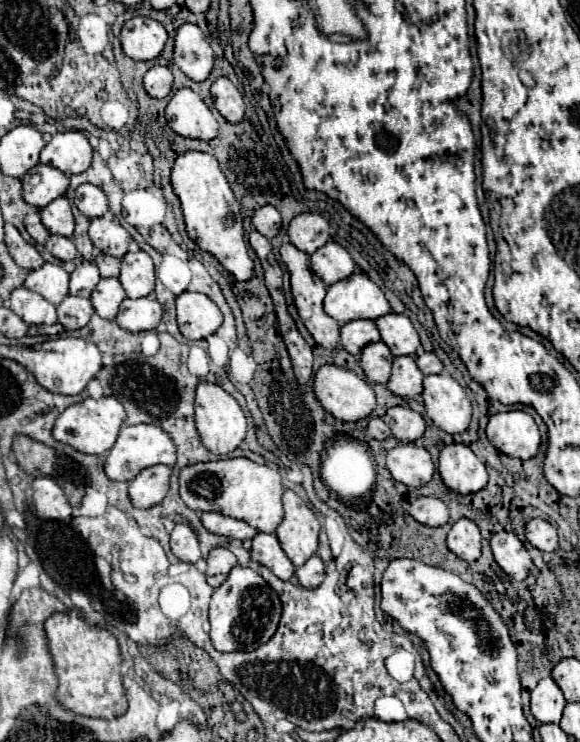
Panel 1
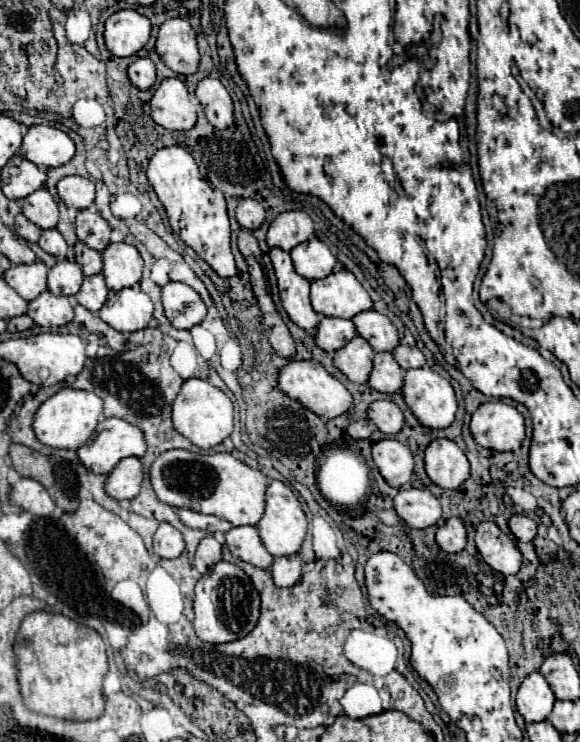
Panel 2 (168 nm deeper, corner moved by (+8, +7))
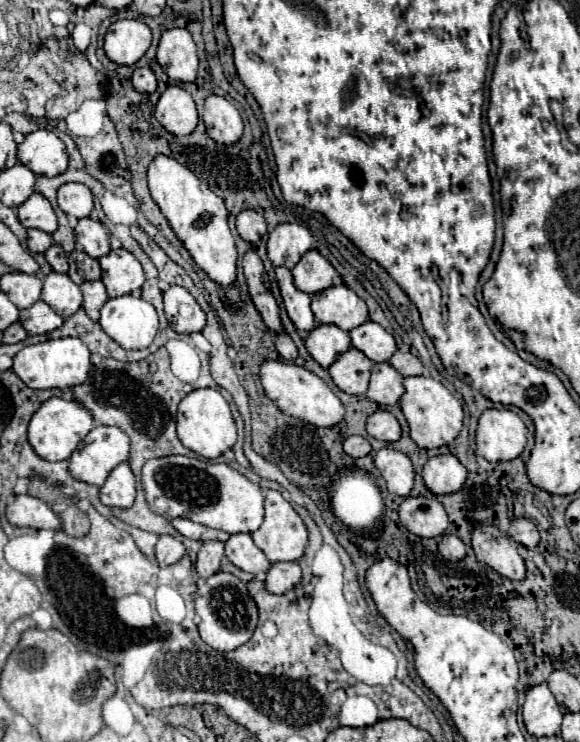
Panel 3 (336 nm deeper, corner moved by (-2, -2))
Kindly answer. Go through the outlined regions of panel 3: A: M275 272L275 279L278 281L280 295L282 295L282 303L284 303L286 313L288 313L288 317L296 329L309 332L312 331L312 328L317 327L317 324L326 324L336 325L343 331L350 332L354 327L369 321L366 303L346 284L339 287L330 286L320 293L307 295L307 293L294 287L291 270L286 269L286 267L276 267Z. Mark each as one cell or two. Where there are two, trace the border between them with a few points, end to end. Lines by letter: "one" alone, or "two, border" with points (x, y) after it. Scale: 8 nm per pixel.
A: two, border (311, 295), (309, 297), (310, 308), (313, 318), (317, 323)

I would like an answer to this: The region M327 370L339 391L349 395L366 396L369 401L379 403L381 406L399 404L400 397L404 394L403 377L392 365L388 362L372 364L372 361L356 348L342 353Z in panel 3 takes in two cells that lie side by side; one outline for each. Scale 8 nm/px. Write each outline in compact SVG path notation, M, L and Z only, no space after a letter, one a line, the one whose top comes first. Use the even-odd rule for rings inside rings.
M351 348L342 353L327 370L339 391L365 396L372 366L372 361L362 351Z
M388 362L373 364L365 396L369 401L379 403L381 406L399 404L405 390L402 380L402 375Z

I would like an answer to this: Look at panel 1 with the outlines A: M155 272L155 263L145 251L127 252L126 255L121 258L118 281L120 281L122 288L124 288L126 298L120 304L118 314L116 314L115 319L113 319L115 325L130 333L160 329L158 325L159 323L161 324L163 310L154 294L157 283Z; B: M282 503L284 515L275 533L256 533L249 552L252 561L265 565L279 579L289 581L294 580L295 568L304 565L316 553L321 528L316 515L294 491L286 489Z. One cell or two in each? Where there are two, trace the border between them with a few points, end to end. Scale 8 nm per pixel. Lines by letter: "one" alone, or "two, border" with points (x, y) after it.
A: two, border (153, 293), (136, 298), (126, 298)
B: two, border (275, 533), (285, 556), (295, 567)

